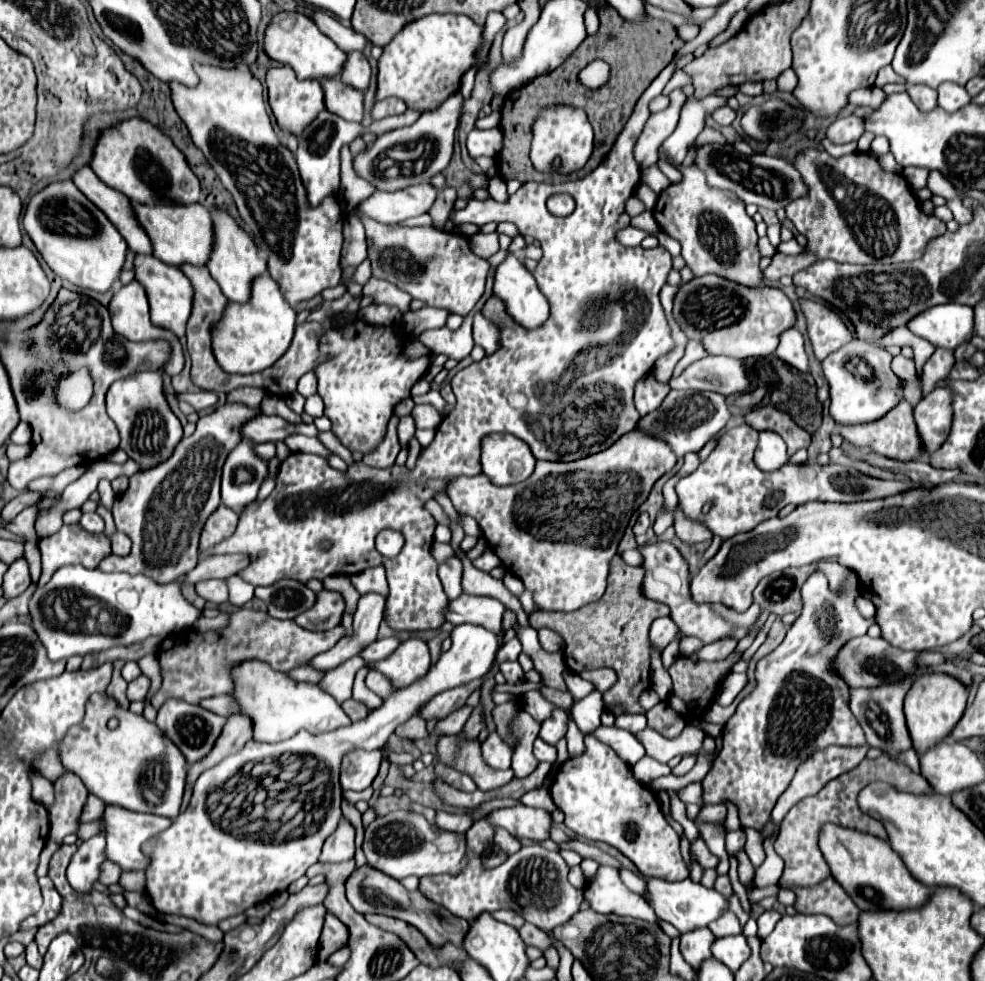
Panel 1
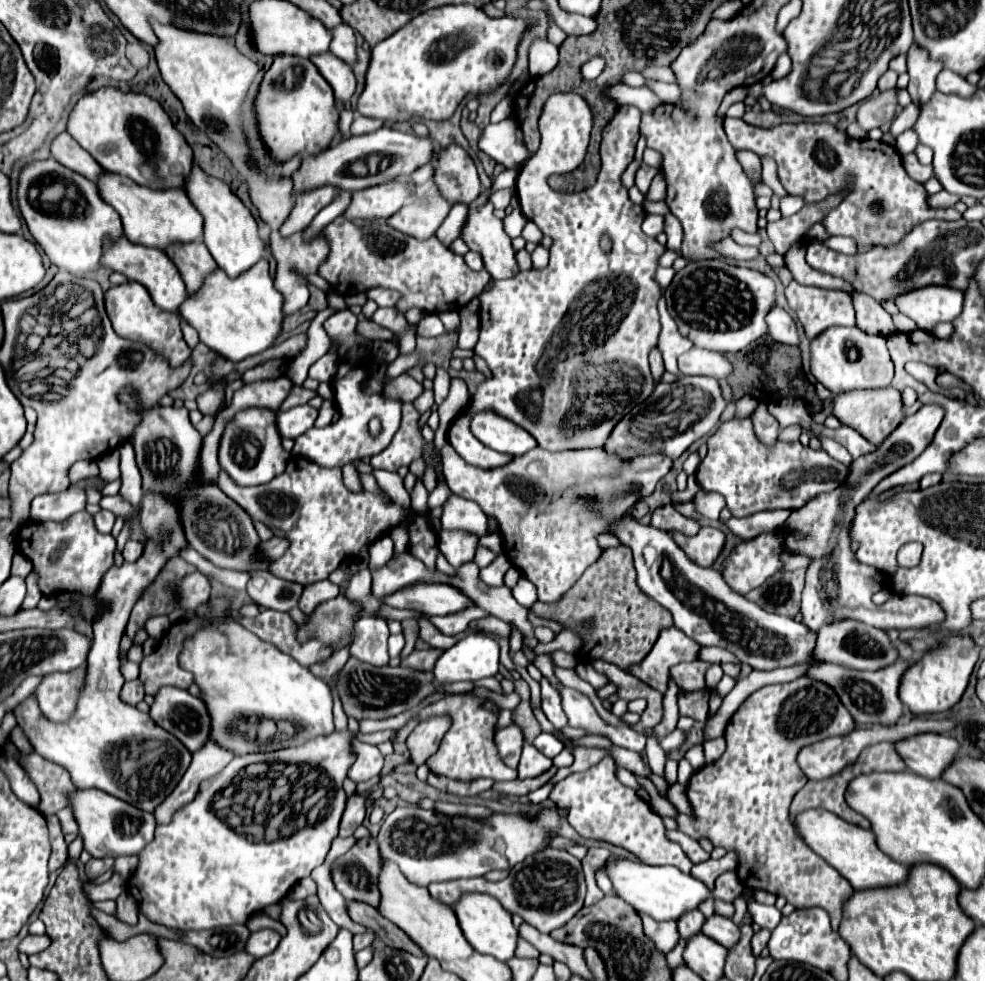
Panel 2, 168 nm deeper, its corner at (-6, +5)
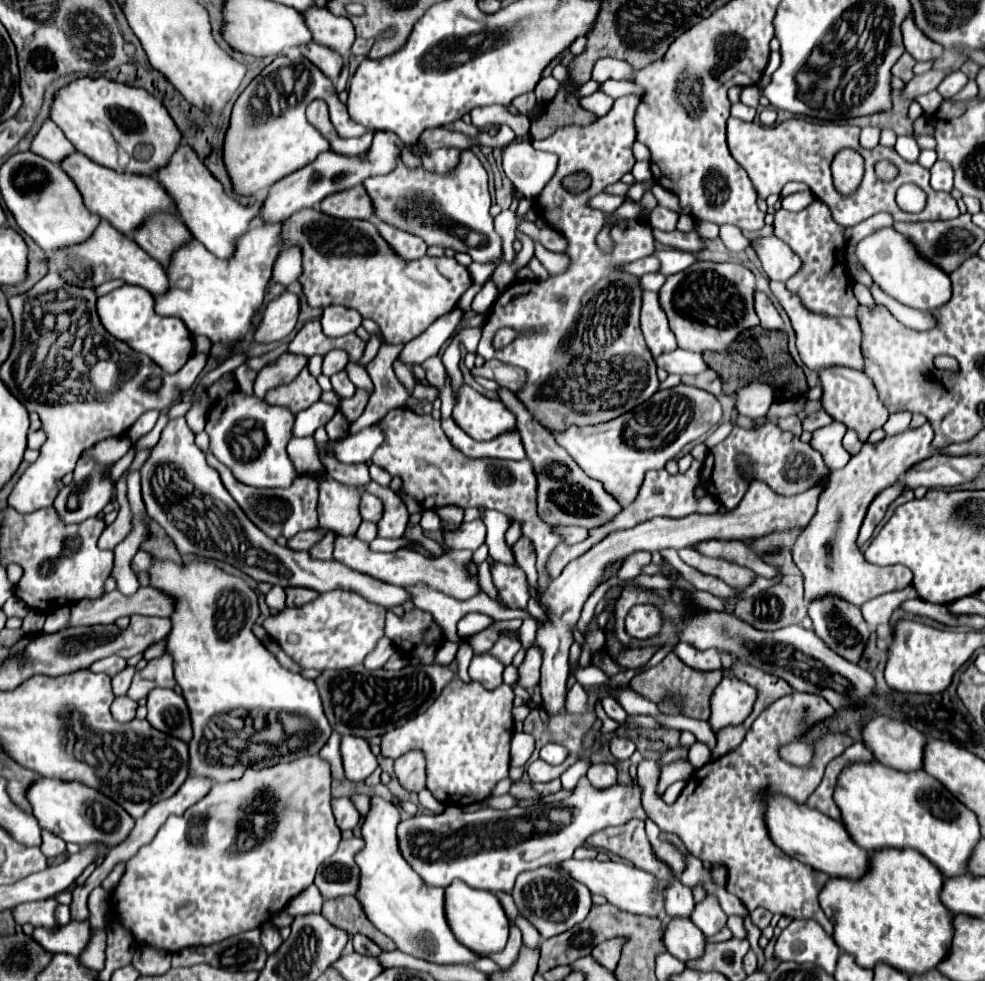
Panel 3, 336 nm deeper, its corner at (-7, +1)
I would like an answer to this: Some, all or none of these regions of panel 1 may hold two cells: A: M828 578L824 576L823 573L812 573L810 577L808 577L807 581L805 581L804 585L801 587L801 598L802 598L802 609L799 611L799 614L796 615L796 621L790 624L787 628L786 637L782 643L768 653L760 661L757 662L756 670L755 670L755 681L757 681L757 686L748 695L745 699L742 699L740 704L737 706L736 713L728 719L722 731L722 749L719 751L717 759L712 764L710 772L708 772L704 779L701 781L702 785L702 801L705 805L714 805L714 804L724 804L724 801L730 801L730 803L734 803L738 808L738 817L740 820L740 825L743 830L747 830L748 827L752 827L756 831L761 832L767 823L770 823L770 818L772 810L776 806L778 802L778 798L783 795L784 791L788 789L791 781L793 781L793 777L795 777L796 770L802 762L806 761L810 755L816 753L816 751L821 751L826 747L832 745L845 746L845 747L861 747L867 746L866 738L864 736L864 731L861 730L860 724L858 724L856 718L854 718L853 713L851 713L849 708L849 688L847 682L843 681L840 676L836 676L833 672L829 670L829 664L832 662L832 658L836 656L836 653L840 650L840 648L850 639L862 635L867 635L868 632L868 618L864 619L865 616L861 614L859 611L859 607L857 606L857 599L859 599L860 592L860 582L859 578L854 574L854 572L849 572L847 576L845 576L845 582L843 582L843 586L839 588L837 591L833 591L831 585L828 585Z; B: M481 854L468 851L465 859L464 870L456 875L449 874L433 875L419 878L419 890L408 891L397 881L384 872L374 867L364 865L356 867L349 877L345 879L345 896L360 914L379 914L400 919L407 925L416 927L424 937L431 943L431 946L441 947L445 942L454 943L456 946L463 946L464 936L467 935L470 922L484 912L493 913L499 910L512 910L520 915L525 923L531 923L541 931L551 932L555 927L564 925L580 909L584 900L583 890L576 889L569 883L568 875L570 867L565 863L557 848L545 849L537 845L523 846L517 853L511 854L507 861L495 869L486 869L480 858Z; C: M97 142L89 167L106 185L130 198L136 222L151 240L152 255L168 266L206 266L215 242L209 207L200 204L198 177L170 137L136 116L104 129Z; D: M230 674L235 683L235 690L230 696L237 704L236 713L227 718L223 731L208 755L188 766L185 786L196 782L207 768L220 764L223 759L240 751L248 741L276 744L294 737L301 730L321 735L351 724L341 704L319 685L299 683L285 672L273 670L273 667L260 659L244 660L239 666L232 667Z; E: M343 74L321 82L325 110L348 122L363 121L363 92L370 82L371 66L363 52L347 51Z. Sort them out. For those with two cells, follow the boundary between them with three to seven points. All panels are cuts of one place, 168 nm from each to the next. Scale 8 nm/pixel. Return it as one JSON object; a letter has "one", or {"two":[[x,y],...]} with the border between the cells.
{"A":"one","B":{"two":[[419,889],[432,901],[447,908],[453,914],[465,918],[469,922]]},"C":{"two":[[131,202],[136,201],[147,205],[163,203],[183,205],[198,202]]},"D":{"two":[[236,713],[240,712],[250,720],[252,739]]},"E":{"two":[[339,78],[351,86],[362,92]]}}

